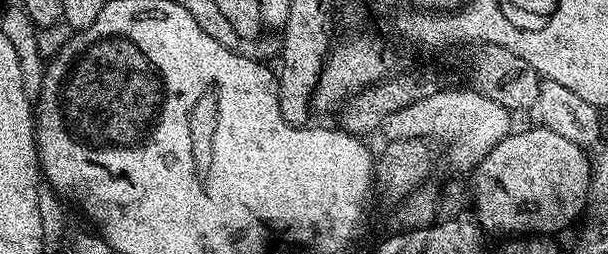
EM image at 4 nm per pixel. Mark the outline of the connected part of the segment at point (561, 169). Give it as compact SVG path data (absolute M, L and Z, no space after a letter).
M542 126L534 127L524 132L512 131L510 136L497 142L489 154L485 154L481 163L475 165L473 211L480 229L515 232L511 234L551 234L547 232L559 232L584 215L591 194L592 157L581 146L569 142L569 138L561 138L561 134L553 134L553 130Z

